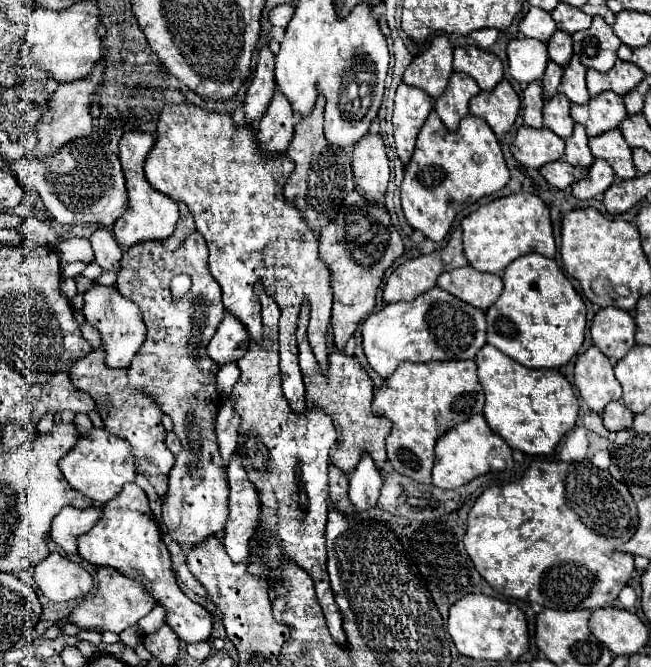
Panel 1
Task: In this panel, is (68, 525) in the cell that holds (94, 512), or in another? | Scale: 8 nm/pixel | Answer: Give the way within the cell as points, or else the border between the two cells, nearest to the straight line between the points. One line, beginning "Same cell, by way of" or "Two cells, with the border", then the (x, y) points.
Same cell, by way of (81, 524)

